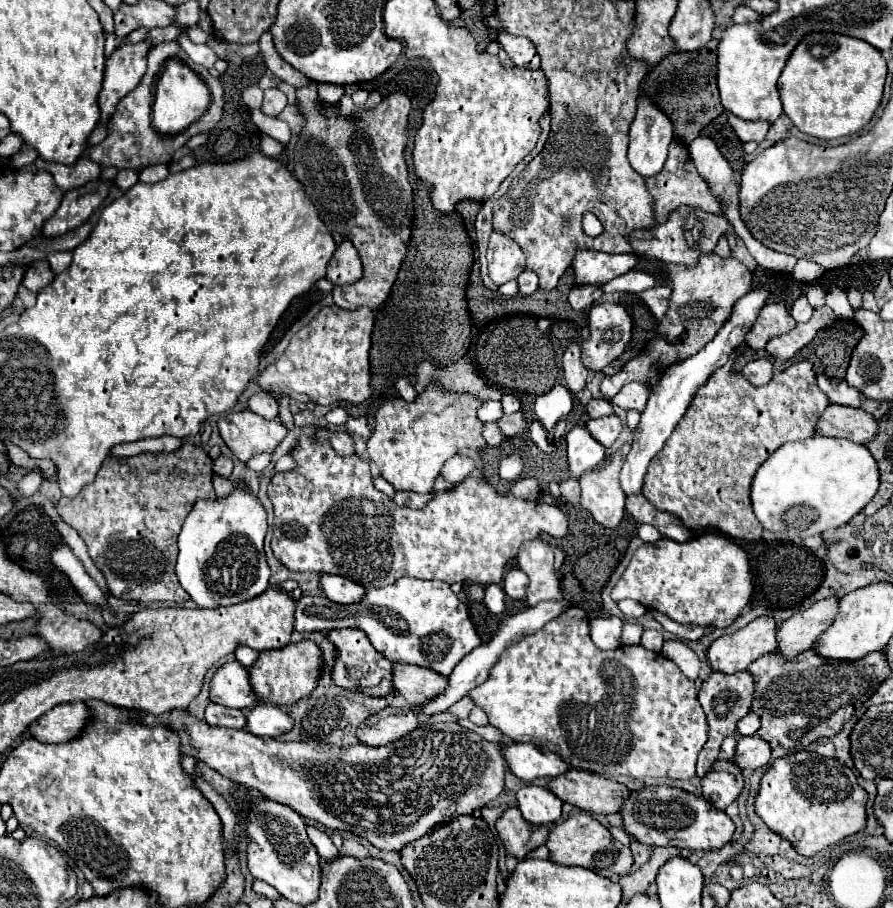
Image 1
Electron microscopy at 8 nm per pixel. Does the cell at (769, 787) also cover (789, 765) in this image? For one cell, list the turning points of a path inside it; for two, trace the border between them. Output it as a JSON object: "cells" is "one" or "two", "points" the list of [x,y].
{"cells":"one","points":[[771,791]]}

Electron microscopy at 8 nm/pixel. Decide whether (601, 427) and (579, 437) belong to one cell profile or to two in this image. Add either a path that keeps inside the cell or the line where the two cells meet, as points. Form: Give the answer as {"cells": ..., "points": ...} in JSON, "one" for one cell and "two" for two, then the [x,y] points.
{"cells":"two","points":[[586,425],[592,436],[607,448]]}

